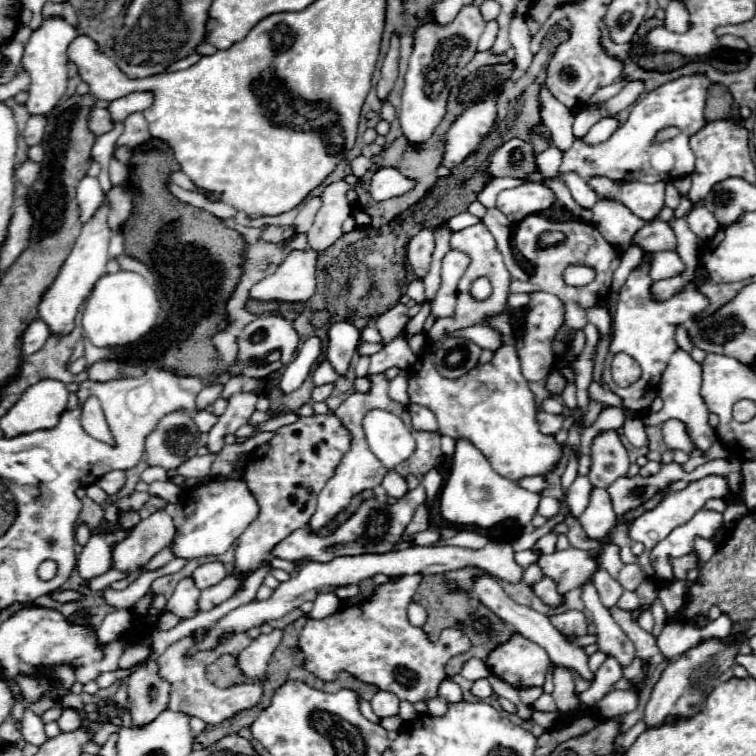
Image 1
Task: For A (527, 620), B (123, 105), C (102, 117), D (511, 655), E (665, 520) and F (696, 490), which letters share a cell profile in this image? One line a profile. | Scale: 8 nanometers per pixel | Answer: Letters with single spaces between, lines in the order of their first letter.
A
B
C
D
E F

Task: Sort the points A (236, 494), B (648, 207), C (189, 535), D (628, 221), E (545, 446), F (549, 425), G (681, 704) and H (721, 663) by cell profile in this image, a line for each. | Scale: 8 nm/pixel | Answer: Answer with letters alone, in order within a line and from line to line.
A C
B
D
E
F
G H

